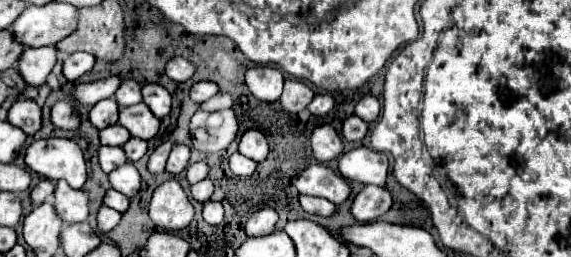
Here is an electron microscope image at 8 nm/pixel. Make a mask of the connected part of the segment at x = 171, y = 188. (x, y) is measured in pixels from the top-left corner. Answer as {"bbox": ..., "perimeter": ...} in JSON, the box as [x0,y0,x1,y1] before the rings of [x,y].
{"bbox":[150,179,194,231],"perimeter":[[[170,179],[156,187],[150,201],[150,219],[164,231],[176,231],[190,225],[194,207],[178,181]]]}

